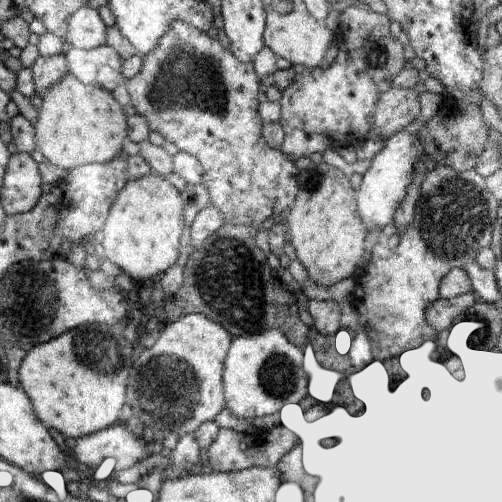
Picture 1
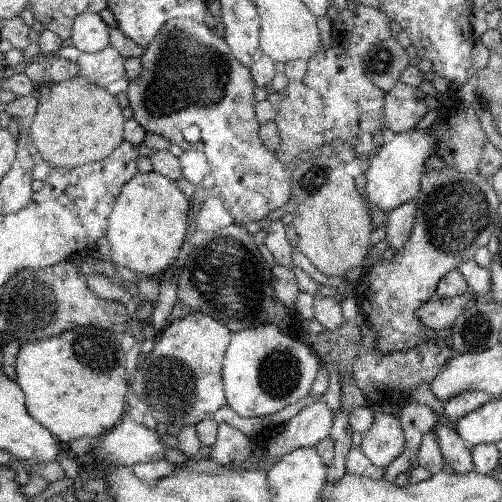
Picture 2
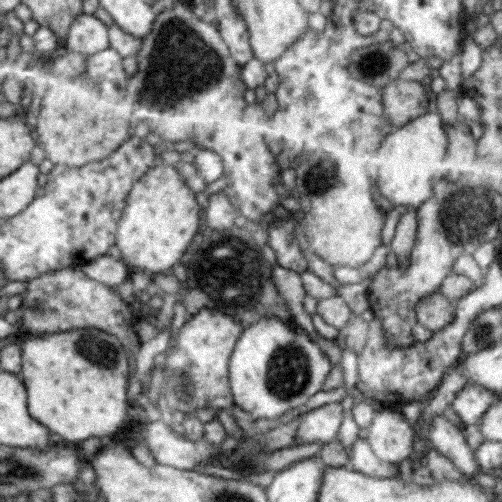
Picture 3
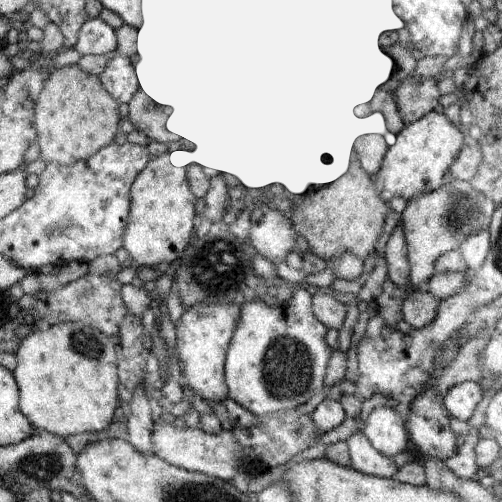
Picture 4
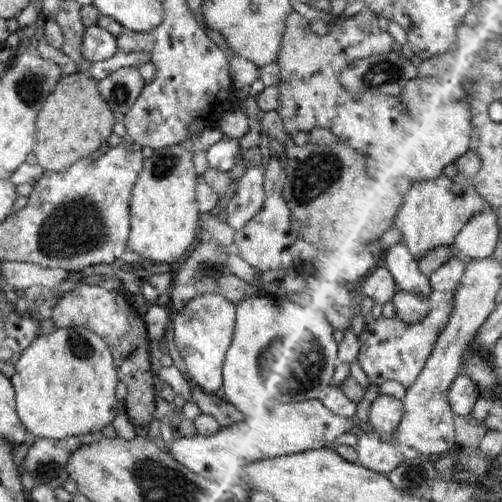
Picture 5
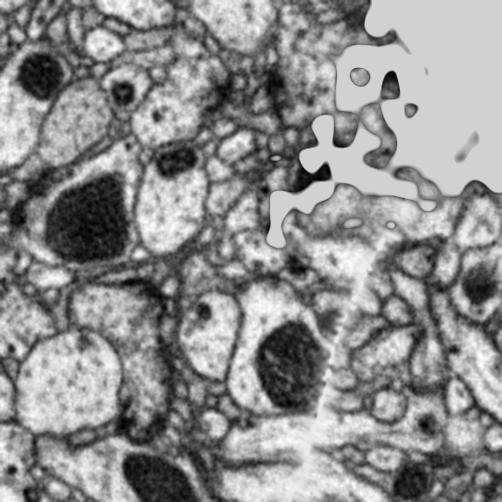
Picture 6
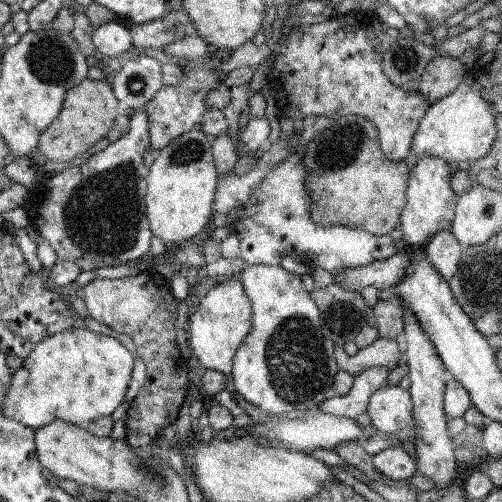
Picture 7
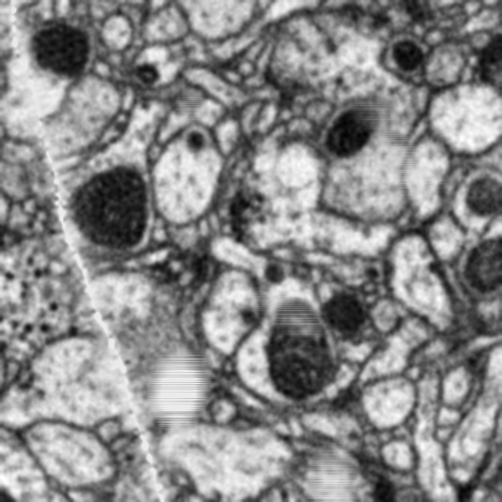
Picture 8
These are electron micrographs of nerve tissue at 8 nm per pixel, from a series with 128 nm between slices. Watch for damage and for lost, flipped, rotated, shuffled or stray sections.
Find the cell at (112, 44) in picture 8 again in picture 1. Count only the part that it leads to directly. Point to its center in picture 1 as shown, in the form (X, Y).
(87, 30)

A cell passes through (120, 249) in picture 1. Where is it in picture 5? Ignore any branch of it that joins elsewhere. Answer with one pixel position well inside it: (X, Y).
(164, 219)

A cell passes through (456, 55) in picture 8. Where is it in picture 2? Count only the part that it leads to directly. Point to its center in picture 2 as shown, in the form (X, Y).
(405, 108)

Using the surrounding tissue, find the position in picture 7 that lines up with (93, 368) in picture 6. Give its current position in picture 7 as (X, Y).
(95, 364)

